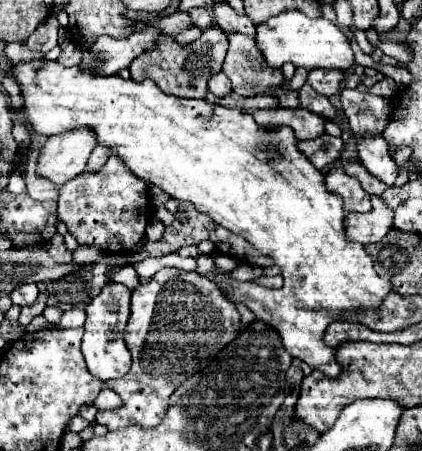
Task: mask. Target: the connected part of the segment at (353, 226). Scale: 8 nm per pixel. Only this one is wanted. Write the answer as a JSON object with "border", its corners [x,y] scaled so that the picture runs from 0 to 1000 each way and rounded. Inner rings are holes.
{"border":[[[879,435],[884,466],[870,475],[822,475],[818,479],[818,514],[832,537],[884,541],[898,537],[922,510],[931,492],[931,466],[912,457],[898,435]]]}

